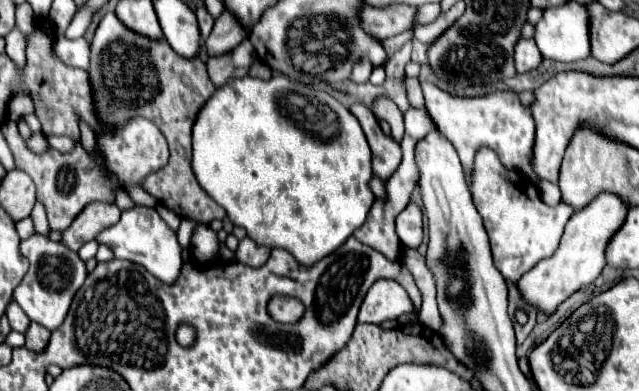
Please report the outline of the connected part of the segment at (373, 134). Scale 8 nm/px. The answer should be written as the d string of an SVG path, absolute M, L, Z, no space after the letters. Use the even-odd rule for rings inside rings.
M357 102L349 110L361 122L361 128L363 128L363 132L367 136L369 146L371 146L373 174L377 178L381 178L383 182L389 180L395 174L397 166L401 164L401 148L399 148L399 144L381 130L379 120L375 118L375 114L369 108L365 108L363 104Z

